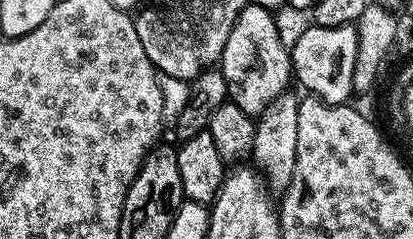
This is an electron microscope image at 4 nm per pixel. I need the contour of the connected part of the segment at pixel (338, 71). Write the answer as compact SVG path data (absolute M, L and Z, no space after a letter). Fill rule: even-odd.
M307 25L289 48L292 75L307 87L309 94L331 105L346 105L355 94L353 74L356 66L357 29L349 27L315 27Z

